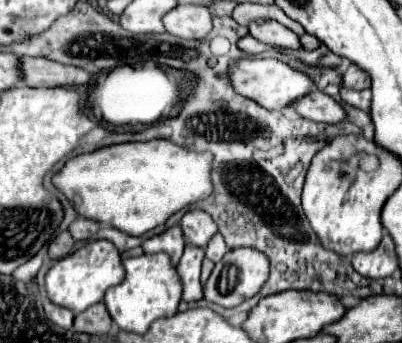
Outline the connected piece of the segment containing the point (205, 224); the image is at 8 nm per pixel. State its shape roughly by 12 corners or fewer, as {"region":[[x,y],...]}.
{"region":[[202,209],[188,211],[182,221],[188,245],[206,247],[218,231]]}

